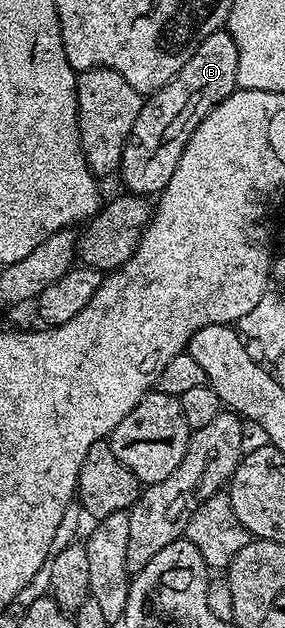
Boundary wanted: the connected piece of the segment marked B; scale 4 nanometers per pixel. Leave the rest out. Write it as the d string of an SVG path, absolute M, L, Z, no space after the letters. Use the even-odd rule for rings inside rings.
M227 30L213 32L203 38L179 74L142 103L139 118L135 118L135 126L131 126L131 134L125 143L119 169L119 177L130 193L149 198L160 194L167 182L171 182L171 174L175 174L175 166L179 166L179 158L199 122L211 109L219 106L223 98L237 91L238 70L239 50L235 38L231 38Z

